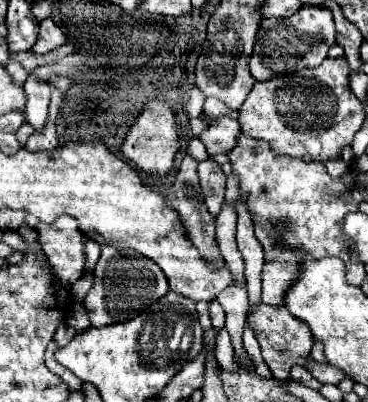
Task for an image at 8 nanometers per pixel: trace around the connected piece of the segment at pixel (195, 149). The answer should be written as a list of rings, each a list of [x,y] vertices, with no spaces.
[[[192,137],[192,139],[190,139],[190,143],[188,143],[188,149],[186,149],[186,153],[190,153],[190,157],[194,157],[196,161],[200,161],[200,159],[208,157],[208,153],[206,153],[204,145],[200,145],[200,141],[198,141],[196,137]]]

